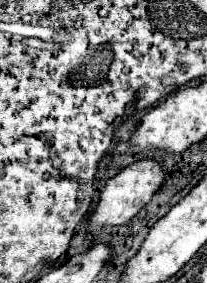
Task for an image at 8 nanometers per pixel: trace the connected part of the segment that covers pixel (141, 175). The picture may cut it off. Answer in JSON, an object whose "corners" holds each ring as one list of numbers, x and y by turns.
{"corners":[[138,160,130,166,126,166,122,172,118,172,114,178,110,178,104,186,104,190,100,192,100,200,98,206,94,210,94,214,90,216,90,224,94,228,102,228,102,226,122,226,128,224,140,208,144,208,150,198,154,196,154,192,160,188,160,184,164,182,164,168,152,160]]}

